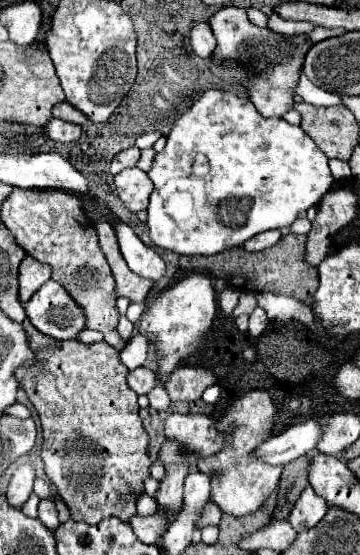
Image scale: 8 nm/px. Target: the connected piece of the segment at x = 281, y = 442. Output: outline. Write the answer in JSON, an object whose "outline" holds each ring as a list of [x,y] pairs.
{"outline":[[[305,420],[259,444],[257,450],[251,452],[251,456],[273,466],[285,466],[291,460],[297,460],[315,450],[319,434],[319,424],[315,420]]]}

